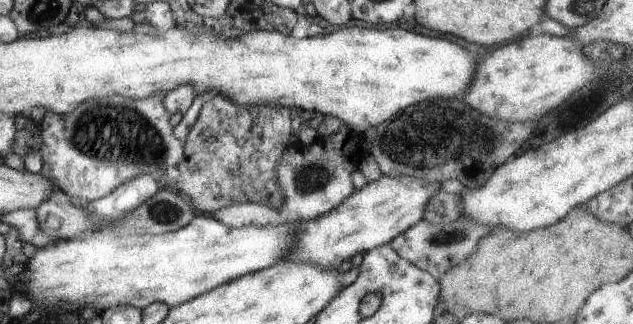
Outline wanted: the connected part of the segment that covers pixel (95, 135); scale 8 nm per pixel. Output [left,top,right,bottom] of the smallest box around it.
[38,92,183,202]

